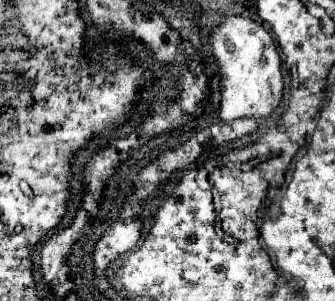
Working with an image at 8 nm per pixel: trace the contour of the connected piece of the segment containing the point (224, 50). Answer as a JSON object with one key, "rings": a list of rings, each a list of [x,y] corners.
{"rings":[[[225,17],[213,35],[213,53],[219,61],[223,75],[221,89],[221,119],[233,121],[241,117],[251,119],[269,119],[271,113],[279,107],[283,97],[283,75],[281,59],[275,47],[273,37],[255,21],[245,17]]]}

